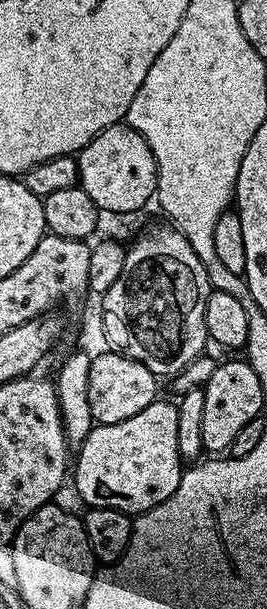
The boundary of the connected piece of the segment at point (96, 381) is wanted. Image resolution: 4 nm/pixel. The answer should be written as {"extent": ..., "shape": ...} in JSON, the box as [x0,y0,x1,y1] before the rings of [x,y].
{"extent":[88,350,159,424],"shape":[[[105,350],[95,355],[88,370],[88,410],[92,410],[95,424],[111,424],[124,422],[124,418],[132,418],[132,414],[140,414],[144,406],[159,399],[159,377],[155,376],[148,366],[136,362],[122,352]]]}

